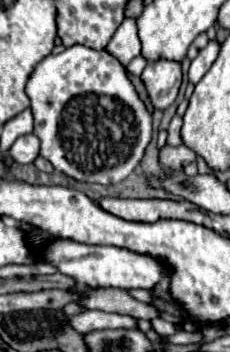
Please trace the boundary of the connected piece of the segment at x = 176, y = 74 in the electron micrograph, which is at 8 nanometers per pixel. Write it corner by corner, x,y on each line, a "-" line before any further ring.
156,60
148,62
140,76
148,88
150,100
156,108
168,108
180,90
182,84
182,66
174,60

